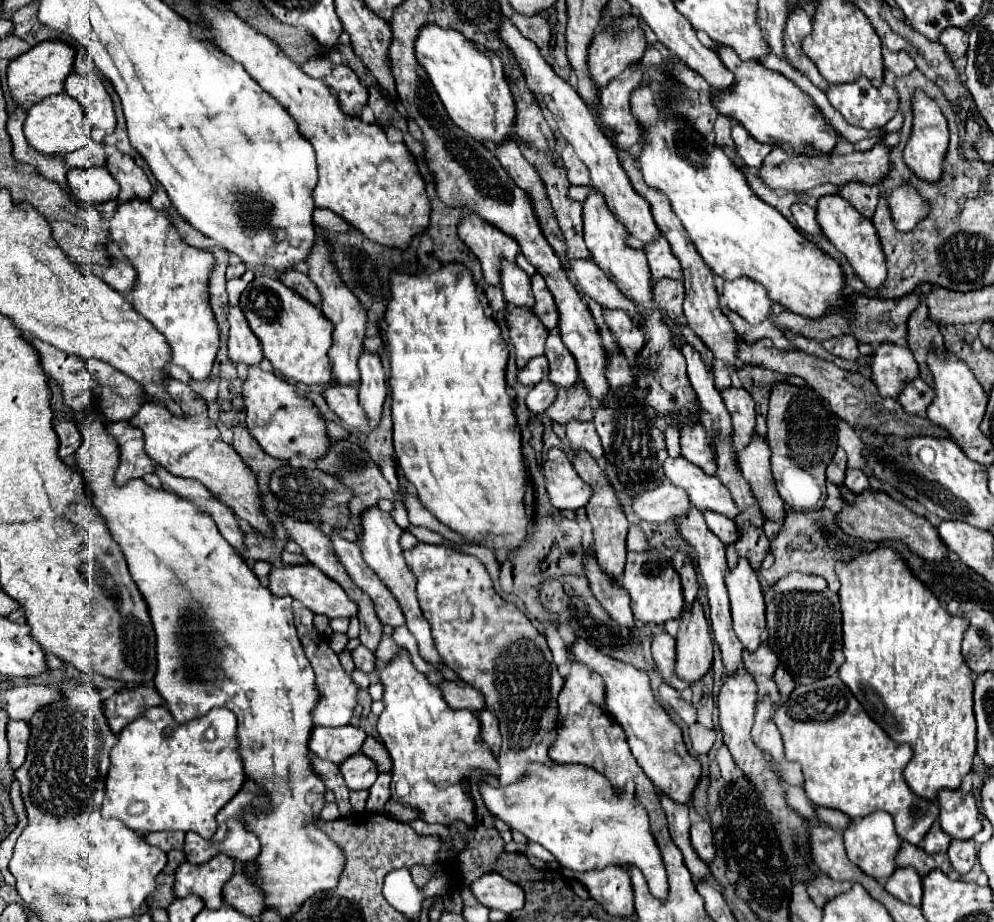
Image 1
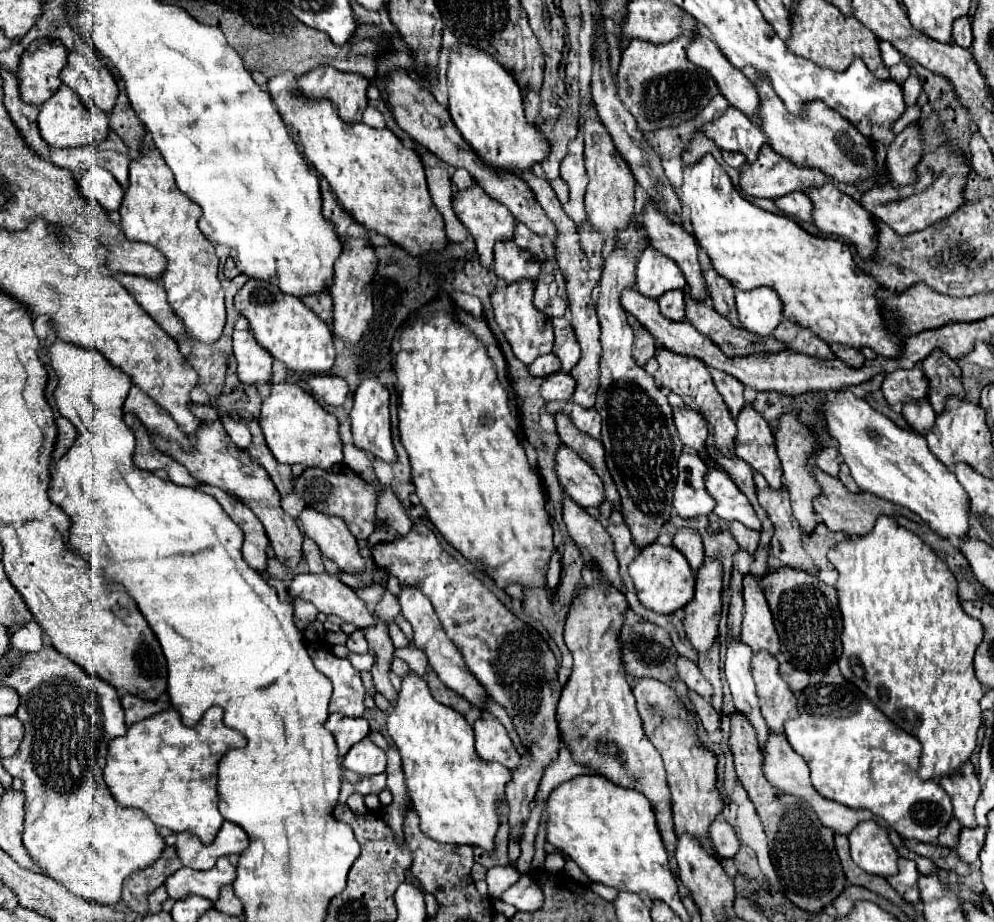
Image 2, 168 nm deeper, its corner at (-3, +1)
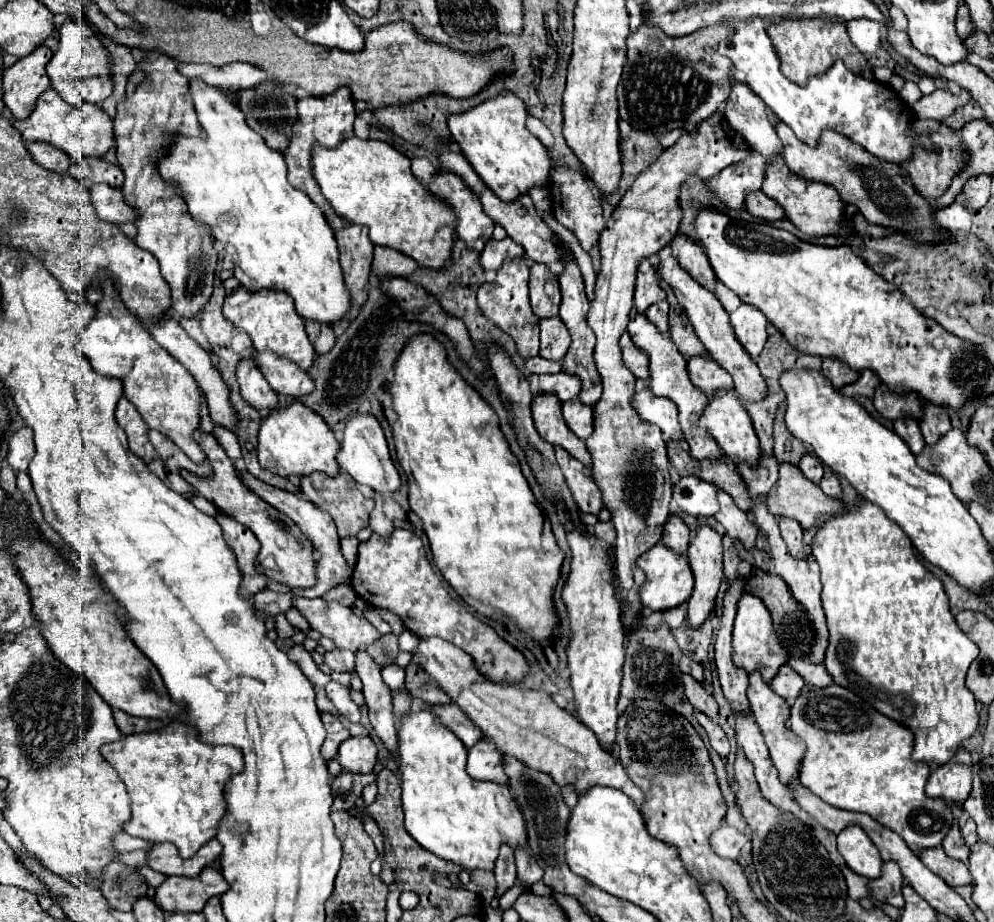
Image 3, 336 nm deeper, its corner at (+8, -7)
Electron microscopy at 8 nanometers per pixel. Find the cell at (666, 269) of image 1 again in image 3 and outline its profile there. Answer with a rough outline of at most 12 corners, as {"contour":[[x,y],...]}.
{"contour":[[653,264],[637,266],[635,308],[643,314],[665,298]]}

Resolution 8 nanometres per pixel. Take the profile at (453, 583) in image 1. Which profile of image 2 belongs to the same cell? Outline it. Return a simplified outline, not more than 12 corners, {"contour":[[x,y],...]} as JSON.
{"contour":[[414,524],[376,566],[428,596],[532,752],[506,786],[520,842],[560,748],[556,658]]}

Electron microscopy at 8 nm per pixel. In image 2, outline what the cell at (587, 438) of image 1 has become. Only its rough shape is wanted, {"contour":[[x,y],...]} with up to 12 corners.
{"contour":[[570,404],[578,430],[600,438],[600,414],[594,408]]}

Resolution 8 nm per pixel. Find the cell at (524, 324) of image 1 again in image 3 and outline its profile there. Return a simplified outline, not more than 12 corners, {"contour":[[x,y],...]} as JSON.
{"contour":[[525,260],[503,262],[477,294],[483,316],[515,340],[523,360],[539,354]]}

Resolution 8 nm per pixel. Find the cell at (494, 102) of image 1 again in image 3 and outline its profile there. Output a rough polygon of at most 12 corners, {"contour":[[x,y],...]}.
{"contour":[[509,90],[447,116],[505,202],[543,186],[549,152]]}

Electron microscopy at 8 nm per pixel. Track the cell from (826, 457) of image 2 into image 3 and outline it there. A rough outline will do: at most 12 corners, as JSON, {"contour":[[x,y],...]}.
{"contour":[[813,454],[801,458],[801,470],[811,482],[823,478],[823,464]]}

